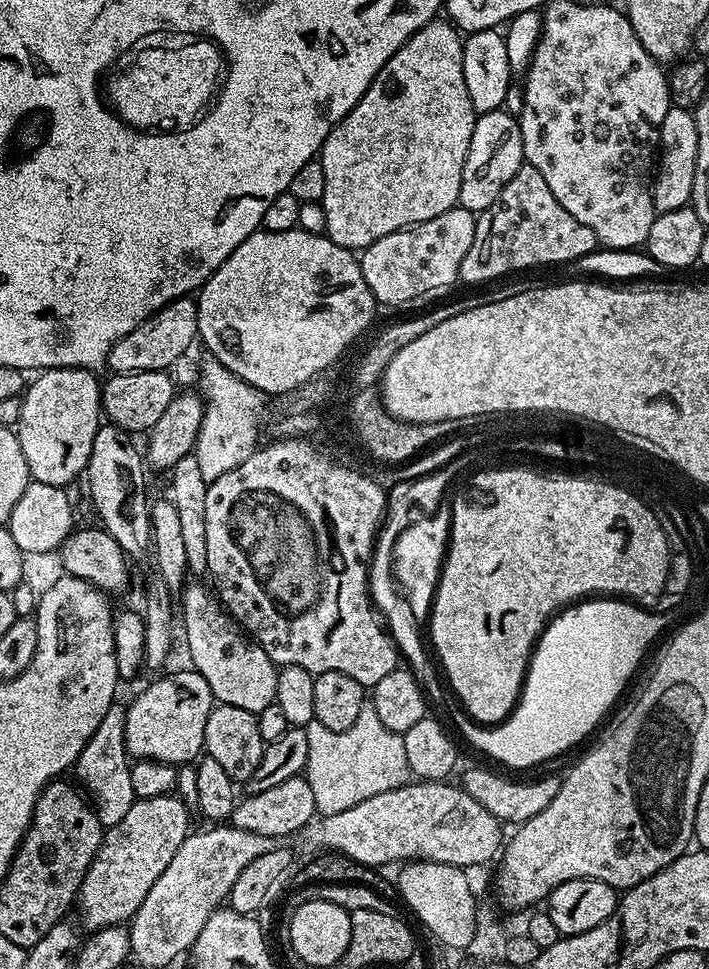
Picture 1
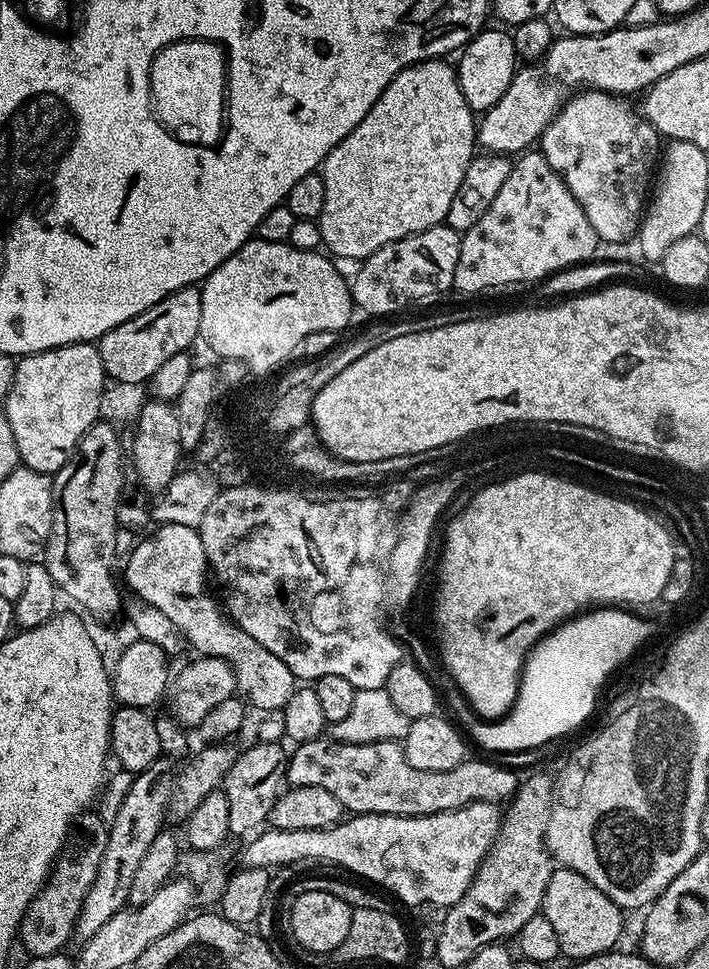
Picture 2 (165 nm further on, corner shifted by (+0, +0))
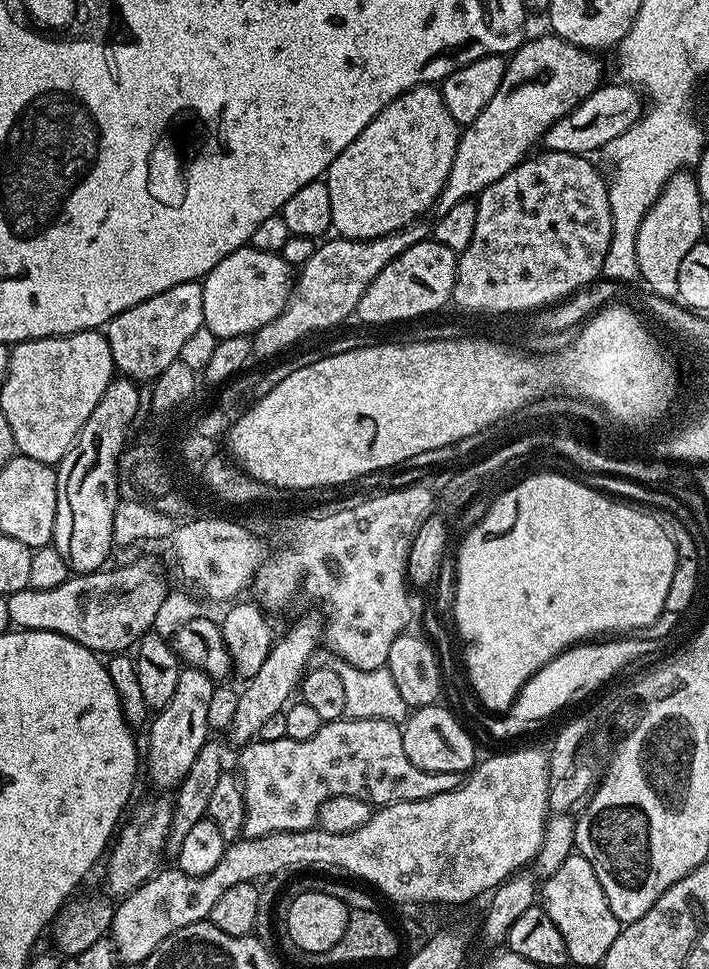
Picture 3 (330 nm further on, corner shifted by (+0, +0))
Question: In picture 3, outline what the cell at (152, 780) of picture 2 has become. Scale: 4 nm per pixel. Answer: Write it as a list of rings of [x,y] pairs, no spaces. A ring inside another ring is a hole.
[[[181,667],[178,686],[166,706],[151,717],[148,732],[148,776],[160,788],[175,789],[180,779],[190,770],[198,750],[210,739],[210,729],[206,722],[206,709],[210,706],[210,694],[214,681],[200,668]]]

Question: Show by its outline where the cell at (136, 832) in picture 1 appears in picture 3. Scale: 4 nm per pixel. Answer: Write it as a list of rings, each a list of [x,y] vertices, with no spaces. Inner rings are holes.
[[[319,619],[300,620],[281,640],[279,637],[273,643],[270,654],[266,654],[266,662],[262,662],[262,666],[258,669],[258,674],[247,677],[245,684],[248,685],[239,689],[238,711],[234,714],[234,722],[230,729],[230,735],[236,746],[251,744],[259,737],[262,725],[272,715],[287,709],[290,701],[297,695],[304,673],[313,663],[312,655],[316,652],[316,643],[319,645],[321,640],[322,624]]]

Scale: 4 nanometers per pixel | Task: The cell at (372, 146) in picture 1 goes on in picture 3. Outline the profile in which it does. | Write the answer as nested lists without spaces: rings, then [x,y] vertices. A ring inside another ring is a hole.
[[[419,84],[394,98],[394,102],[383,108],[370,126],[366,126],[328,167],[326,183],[330,190],[330,218],[335,235],[345,240],[376,240],[417,223],[423,212],[431,213],[450,174],[460,134],[456,119],[446,110],[439,87]]]

